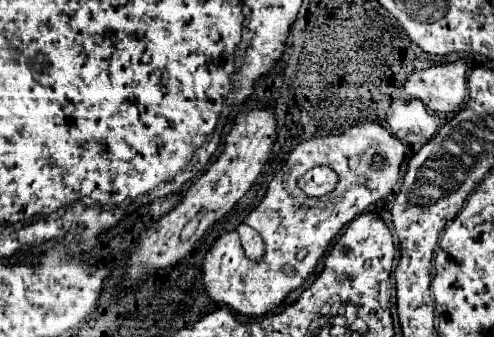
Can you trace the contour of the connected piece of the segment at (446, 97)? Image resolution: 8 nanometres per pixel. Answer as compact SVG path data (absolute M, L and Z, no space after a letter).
M458 60L414 72L406 80L405 91L411 98L422 100L434 112L460 112L468 96L466 64Z

